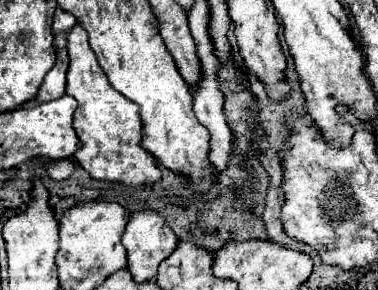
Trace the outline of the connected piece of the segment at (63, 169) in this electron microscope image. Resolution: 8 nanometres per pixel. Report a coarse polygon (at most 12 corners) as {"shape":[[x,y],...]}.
{"shape":[[71,160],[47,162],[51,180],[61,182],[73,174]]}

